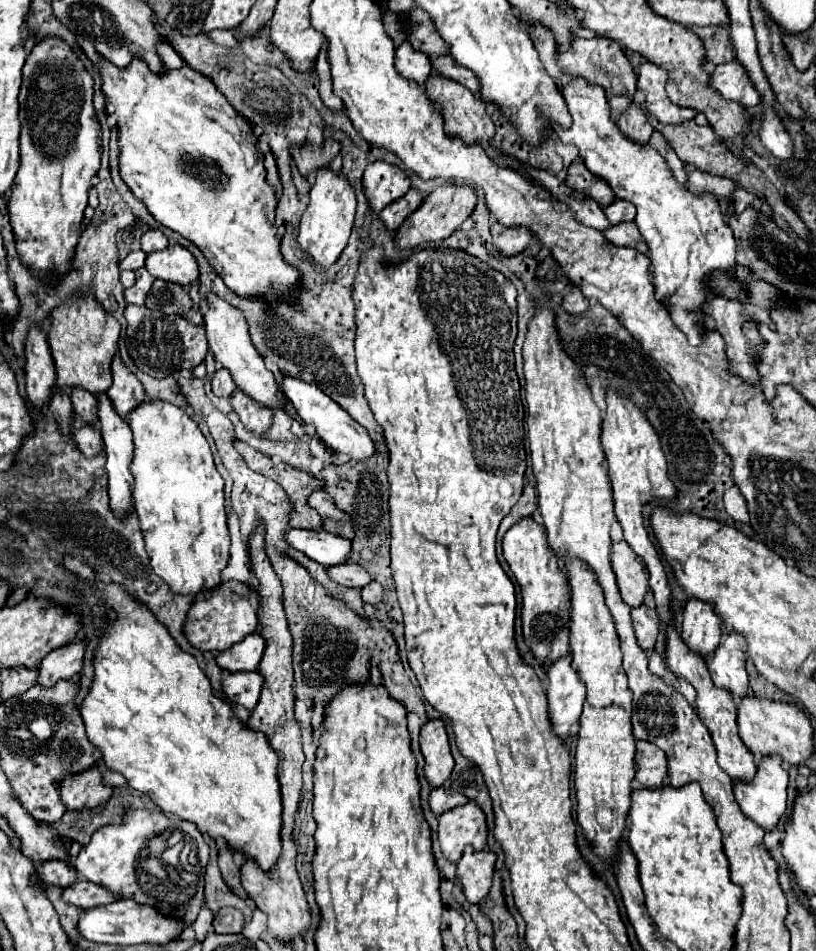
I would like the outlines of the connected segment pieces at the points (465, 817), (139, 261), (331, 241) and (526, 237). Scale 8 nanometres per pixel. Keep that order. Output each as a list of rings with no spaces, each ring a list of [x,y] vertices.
[[[468,801],[462,807],[454,807],[442,813],[438,821],[440,821],[438,841],[444,857],[450,863],[460,861],[462,849],[466,845],[472,845],[476,851],[486,849],[488,839],[486,815],[474,801]]]
[[[142,250],[131,252],[119,263],[120,269],[135,271],[144,267],[146,253]]]
[[[320,167],[316,171],[316,179],[310,189],[310,203],[300,219],[300,233],[298,233],[300,247],[306,253],[310,253],[318,265],[330,267],[348,243],[354,213],[356,213],[356,193],[350,181],[342,173],[332,171],[330,167]]]
[[[496,221],[492,223],[492,237],[494,237],[494,245],[498,247],[498,251],[502,251],[502,255],[522,253],[532,239],[526,227],[502,227]]]

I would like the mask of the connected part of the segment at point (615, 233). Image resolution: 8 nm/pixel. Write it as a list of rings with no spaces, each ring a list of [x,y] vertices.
[[[620,223],[610,227],[608,231],[604,231],[606,239],[612,241],[618,247],[632,247],[636,251],[646,253],[646,241],[642,239],[638,227],[634,227],[634,223]]]

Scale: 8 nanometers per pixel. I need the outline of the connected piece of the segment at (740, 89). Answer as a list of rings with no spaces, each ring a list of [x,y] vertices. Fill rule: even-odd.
[[[734,59],[730,63],[718,65],[712,73],[712,83],[714,89],[720,91],[730,101],[742,103],[744,107],[756,107],[762,101],[762,95],[754,91],[754,85],[750,83],[746,71],[742,71],[742,65]]]

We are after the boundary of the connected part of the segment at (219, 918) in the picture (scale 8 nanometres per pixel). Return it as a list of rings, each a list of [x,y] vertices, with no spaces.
[[[222,907],[214,919],[214,931],[216,933],[242,933],[244,927],[244,915],[238,909]]]

